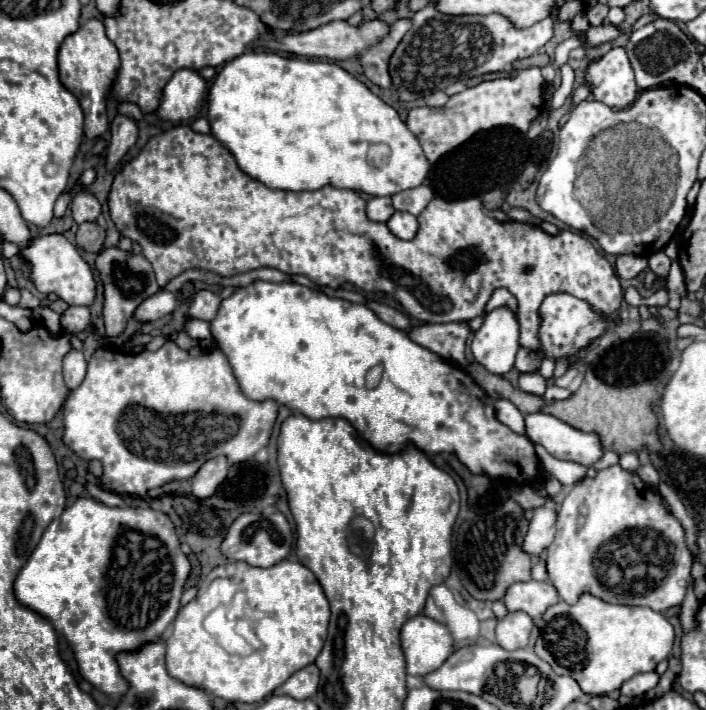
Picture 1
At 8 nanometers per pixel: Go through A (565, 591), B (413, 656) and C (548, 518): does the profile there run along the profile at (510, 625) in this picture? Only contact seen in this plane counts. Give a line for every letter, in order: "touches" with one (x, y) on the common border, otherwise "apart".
A: apart
B: apart
C: apart

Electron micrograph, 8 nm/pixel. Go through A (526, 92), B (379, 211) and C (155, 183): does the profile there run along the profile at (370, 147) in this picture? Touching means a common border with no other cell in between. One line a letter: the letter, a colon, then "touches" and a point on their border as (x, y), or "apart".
A: touches (417, 141)
B: touches (381, 195)
C: touches (273, 188)

